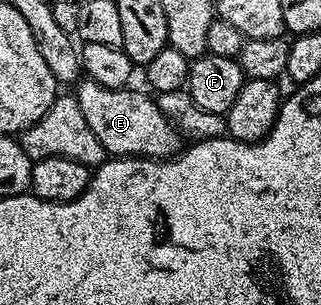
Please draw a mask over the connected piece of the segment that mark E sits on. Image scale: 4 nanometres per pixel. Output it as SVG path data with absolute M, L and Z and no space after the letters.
M89 79L83 80L77 89L79 107L107 154L114 157L149 157L155 161L165 161L166 158L177 157L182 152L183 134L178 132L174 122L167 119L164 111L160 111L157 100L149 92L137 93L134 87L103 89L100 83Z

